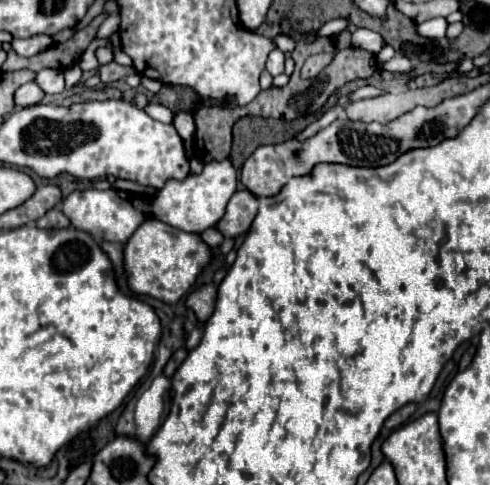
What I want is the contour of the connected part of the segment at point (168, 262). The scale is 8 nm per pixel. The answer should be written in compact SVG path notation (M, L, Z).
M146 220L126 242L124 262L128 286L138 294L148 294L162 302L178 302L196 282L200 272L212 260L212 248L192 232L172 228L160 220Z

